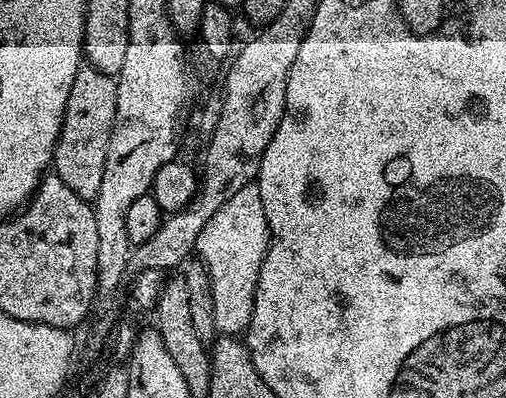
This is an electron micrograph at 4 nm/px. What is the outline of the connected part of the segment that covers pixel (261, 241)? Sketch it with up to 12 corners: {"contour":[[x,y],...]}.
{"contour":[[255,182],[199,230],[215,326],[248,329],[269,249]]}

